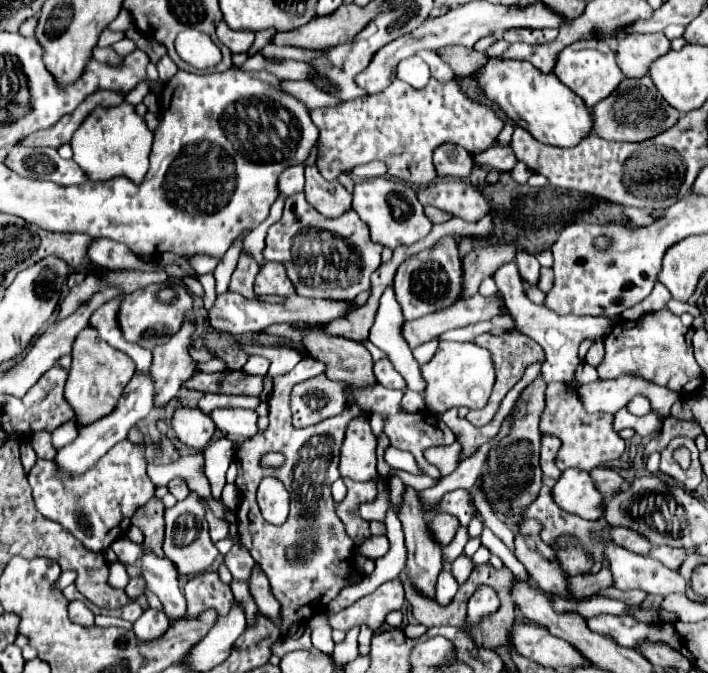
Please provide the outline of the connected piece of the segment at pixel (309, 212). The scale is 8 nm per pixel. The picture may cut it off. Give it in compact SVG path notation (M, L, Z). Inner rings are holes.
M305 193L287 197L283 217L269 227L265 243L265 259L285 265L297 295L337 301L351 301L371 287L369 277L379 269L383 249L369 239L361 219L327 219L307 203Z

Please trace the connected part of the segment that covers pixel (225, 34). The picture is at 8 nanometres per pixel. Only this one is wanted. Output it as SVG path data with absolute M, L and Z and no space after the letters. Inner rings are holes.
M221 21L217 25L217 37L219 41L231 49L231 53L243 53L243 51L249 51L249 47L253 45L255 41L255 33L253 31L235 31L235 29L229 29L225 25L225 21Z

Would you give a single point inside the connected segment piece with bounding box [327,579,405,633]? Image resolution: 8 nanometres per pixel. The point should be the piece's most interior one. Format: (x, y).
(371, 610)

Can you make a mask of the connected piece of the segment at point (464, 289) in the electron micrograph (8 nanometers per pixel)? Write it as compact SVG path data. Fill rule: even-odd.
M515 245L483 247L483 249L471 251L463 259L463 281L461 281L459 299L467 299L467 297L475 295L481 281L487 277L493 277L501 265L511 263L515 259L515 253L517 253Z

